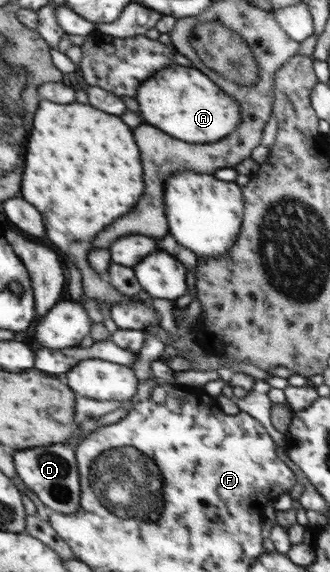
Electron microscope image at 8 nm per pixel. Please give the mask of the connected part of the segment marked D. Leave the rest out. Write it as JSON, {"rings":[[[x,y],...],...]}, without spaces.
{"rings":[[[69,443],[16,452],[16,472],[49,512],[75,514],[81,508],[81,474],[77,450]]]}

